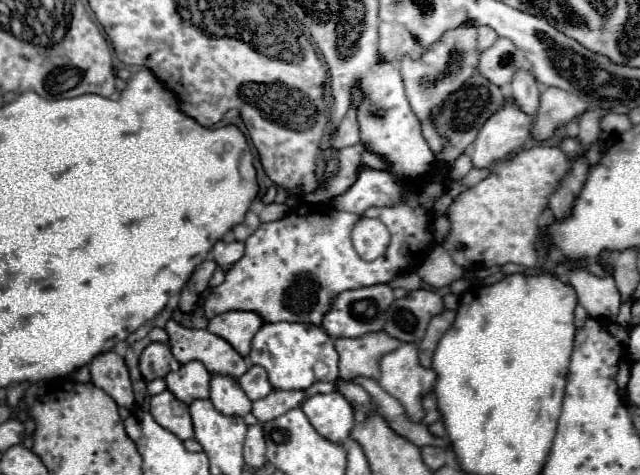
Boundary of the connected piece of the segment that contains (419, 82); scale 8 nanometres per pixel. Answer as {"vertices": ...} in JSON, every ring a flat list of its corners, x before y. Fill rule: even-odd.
{"vertices":[[465,21,463,25,445,31,443,37,437,43,433,43,419,59,411,59,409,55,405,55,399,61,399,71,403,75,407,99,421,123,423,137,433,155,439,155,447,147,447,139,441,137,435,129,435,117,441,113,441,107,449,93,455,93,477,71,479,55,481,53,477,49,477,25,473,21]]}

